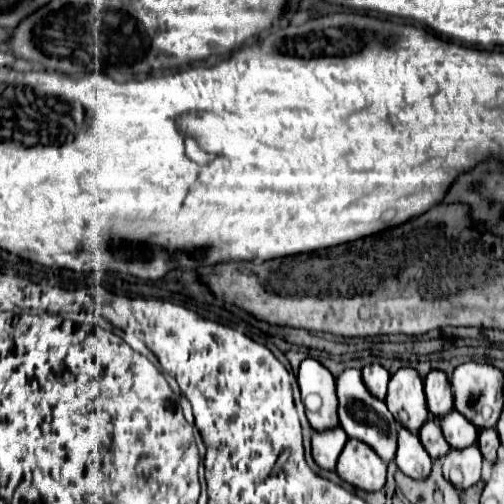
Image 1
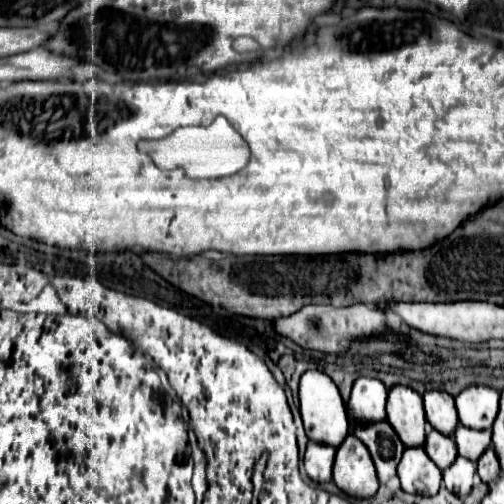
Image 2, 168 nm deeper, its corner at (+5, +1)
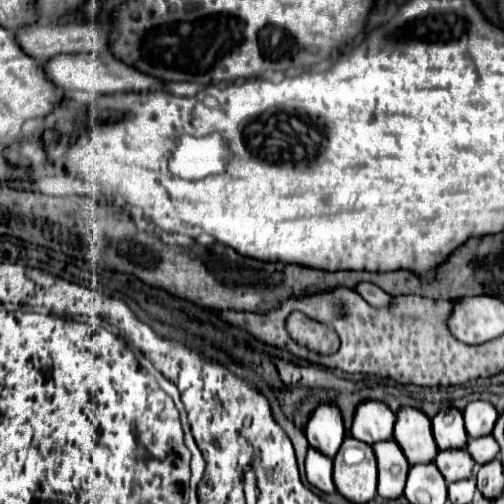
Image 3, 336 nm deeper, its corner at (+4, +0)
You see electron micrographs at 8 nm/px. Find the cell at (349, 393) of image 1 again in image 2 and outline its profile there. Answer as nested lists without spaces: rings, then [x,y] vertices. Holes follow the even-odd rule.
[[[387,420],[363,422],[363,424],[351,422],[349,434],[357,436],[367,446],[367,450],[375,462],[381,484],[385,484],[389,478],[395,476],[397,460],[401,460],[401,452],[405,450],[405,446]]]

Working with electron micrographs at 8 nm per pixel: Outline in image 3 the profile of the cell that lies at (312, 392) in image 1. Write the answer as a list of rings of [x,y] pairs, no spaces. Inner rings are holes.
[[[330,403],[320,405],[306,425],[306,439],[312,449],[326,453],[326,457],[334,457],[344,441],[344,423],[338,407]]]

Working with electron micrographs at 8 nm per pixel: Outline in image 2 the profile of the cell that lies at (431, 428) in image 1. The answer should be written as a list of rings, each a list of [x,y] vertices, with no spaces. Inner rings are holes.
[[[431,430],[425,438],[425,444],[423,444],[427,456],[443,470],[447,468],[455,458],[457,458],[457,446],[453,444],[453,438],[451,436],[445,436],[437,430]]]

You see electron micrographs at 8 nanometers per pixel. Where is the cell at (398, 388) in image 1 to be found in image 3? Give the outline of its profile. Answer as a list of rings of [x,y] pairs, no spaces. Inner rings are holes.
[[[402,407],[396,417],[394,439],[400,445],[410,465],[422,465],[434,461],[438,447],[432,435],[430,419],[412,407]]]

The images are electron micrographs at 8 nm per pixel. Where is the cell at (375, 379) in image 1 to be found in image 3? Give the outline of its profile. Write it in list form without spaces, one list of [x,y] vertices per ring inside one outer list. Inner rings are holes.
[[[366,401],[358,405],[356,417],[352,423],[352,437],[374,445],[378,441],[392,439],[396,415],[390,411],[388,405],[378,401]]]

